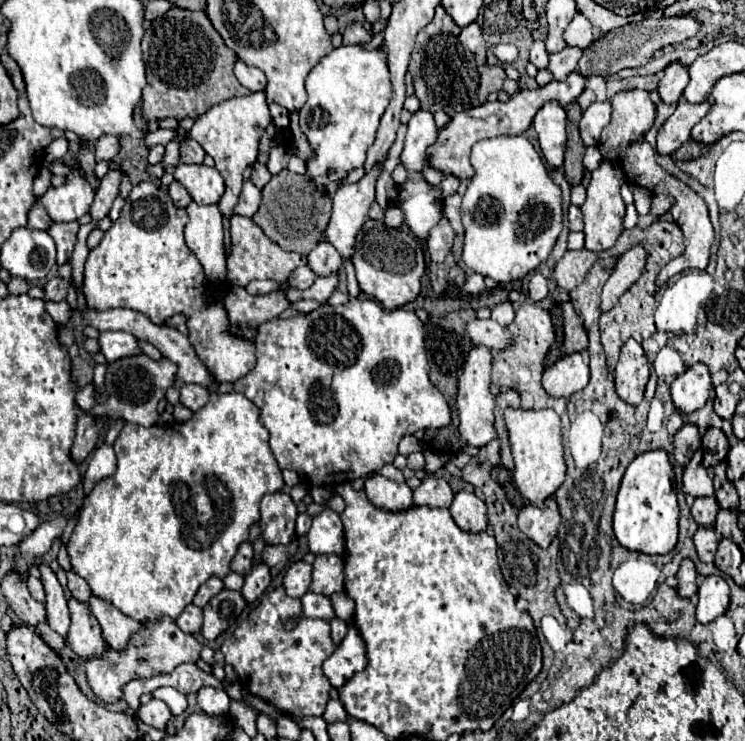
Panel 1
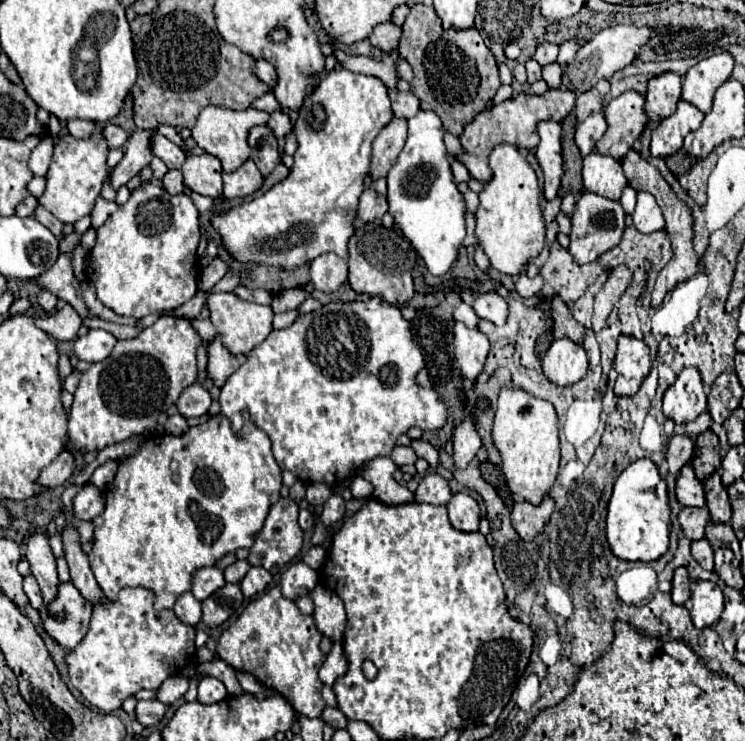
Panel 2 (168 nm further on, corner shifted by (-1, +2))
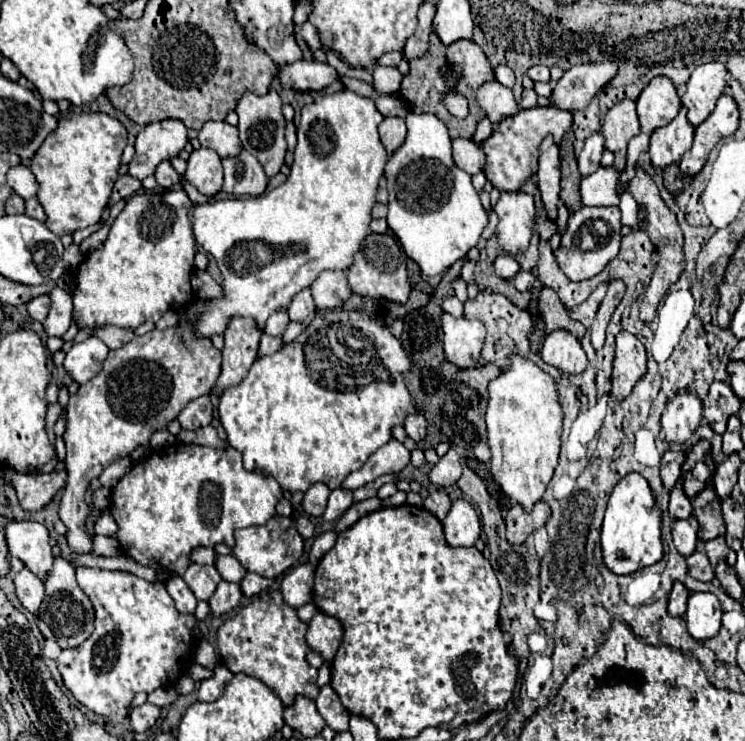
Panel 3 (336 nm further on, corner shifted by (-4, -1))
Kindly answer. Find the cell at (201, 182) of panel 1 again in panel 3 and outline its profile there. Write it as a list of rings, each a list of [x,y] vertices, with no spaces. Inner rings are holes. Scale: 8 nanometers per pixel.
[[[196,149],[190,153],[184,175],[202,195],[214,197],[222,189],[222,163],[214,149]]]

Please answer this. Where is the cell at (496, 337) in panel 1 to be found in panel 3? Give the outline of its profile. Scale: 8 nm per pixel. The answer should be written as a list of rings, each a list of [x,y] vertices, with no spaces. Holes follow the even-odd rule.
[[[446,297],[446,299],[442,301],[442,309],[444,309],[446,313],[454,315],[454,317],[462,317],[462,315],[464,315],[464,313],[462,313],[462,303],[460,303],[456,297]]]

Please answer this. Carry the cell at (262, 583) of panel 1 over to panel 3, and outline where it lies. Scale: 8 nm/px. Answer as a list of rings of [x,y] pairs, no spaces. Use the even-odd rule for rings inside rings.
[[[246,573],[246,577],[242,579],[240,587],[242,587],[242,593],[244,593],[246,597],[254,597],[254,595],[258,595],[260,591],[264,591],[264,589],[270,587],[270,579],[266,579],[266,577],[262,577],[262,575],[256,575],[256,573]]]

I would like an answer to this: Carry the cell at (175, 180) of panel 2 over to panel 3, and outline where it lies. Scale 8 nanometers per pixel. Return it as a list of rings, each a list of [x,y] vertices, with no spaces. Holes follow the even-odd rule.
[[[162,161],[162,163],[156,167],[154,177],[156,177],[156,183],[158,183],[160,187],[164,187],[164,189],[170,189],[170,187],[174,187],[174,185],[180,181],[180,177],[178,177],[178,173],[174,171],[174,167],[170,165],[170,161]]]

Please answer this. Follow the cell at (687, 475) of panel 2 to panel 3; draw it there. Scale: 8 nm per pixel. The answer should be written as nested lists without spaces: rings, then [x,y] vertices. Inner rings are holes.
[[[678,479],[678,485],[674,485],[674,489],[670,491],[670,517],[674,519],[688,519],[690,513],[690,499],[684,495],[682,489],[682,481]]]

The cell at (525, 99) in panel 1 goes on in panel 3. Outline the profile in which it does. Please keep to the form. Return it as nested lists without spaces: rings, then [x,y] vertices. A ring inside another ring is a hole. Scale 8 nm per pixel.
[[[534,107],[518,111],[512,117],[506,117],[498,129],[482,143],[482,149],[488,157],[484,173],[488,181],[498,191],[520,191],[524,183],[536,173],[538,167],[538,145],[546,135],[554,137],[554,143],[560,143],[564,133],[572,127],[572,113],[556,107]]]

